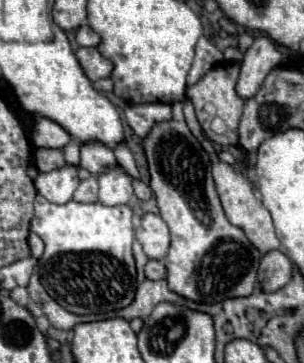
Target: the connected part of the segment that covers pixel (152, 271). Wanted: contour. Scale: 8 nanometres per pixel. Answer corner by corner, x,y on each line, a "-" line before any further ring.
148,261
144,271
146,271
146,277
152,279
152,281
158,281
158,279
166,277
166,267
164,267
162,261

